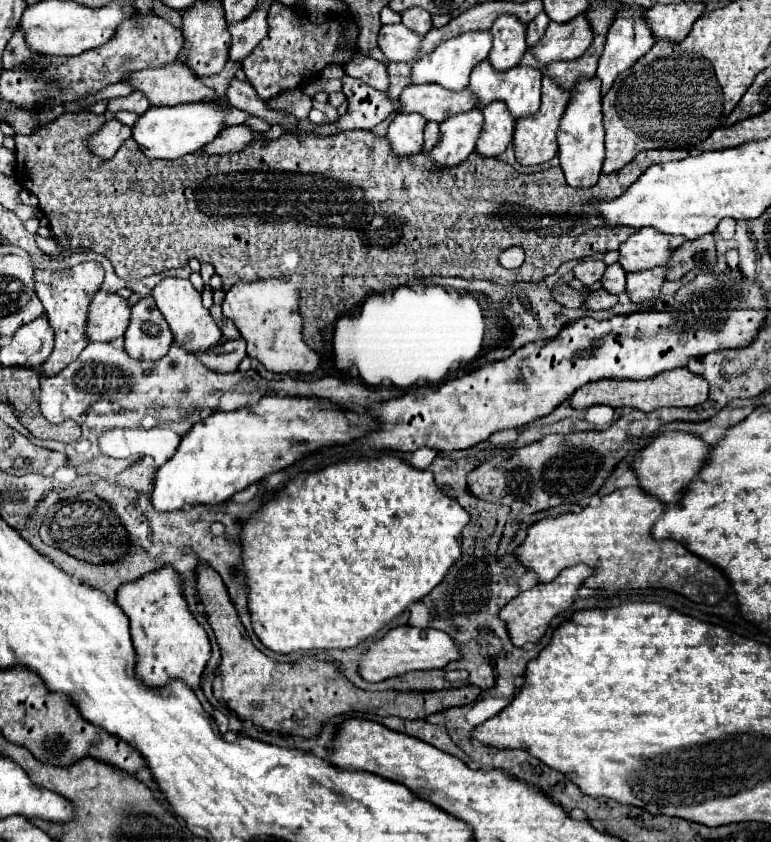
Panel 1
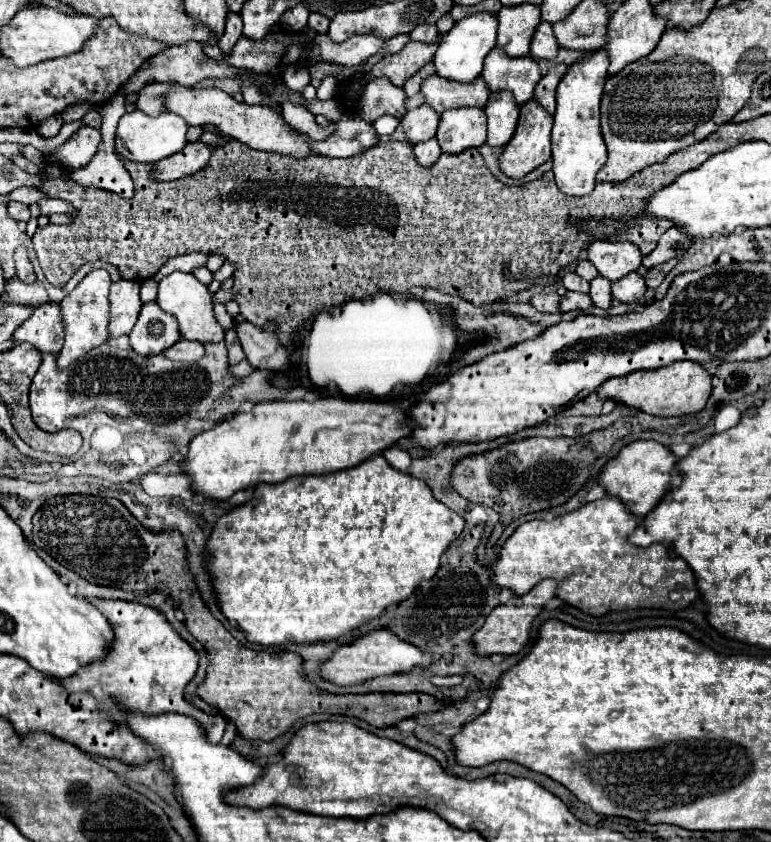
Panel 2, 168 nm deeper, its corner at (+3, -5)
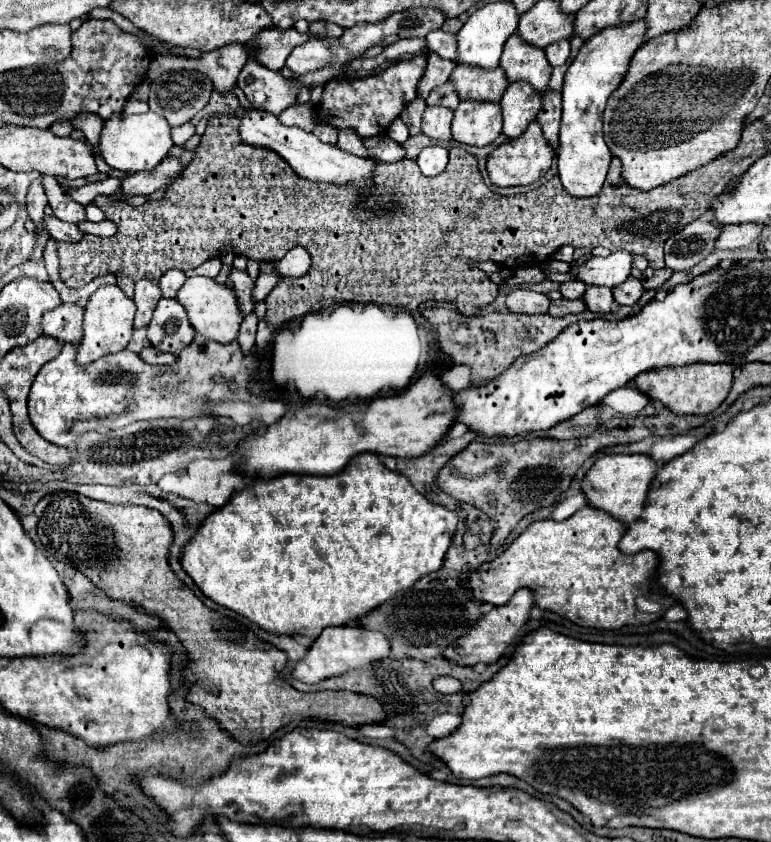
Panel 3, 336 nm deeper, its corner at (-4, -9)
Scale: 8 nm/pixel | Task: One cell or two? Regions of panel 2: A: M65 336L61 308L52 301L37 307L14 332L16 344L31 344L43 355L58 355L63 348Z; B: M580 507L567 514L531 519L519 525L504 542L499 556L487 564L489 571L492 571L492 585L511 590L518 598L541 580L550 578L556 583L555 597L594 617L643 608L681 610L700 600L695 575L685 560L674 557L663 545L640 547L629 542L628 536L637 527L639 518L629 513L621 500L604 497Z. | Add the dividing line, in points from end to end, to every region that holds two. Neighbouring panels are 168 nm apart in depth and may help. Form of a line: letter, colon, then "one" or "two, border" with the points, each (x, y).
A: one
B: one

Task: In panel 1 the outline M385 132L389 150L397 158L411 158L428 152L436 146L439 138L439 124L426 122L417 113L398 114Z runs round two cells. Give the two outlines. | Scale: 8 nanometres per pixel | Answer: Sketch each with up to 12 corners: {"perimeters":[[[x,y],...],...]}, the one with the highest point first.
{"perimeters":[[[398,114],[385,132],[397,158],[423,153],[426,119]],[[426,122],[423,132],[423,152],[436,146],[439,124]]]}

